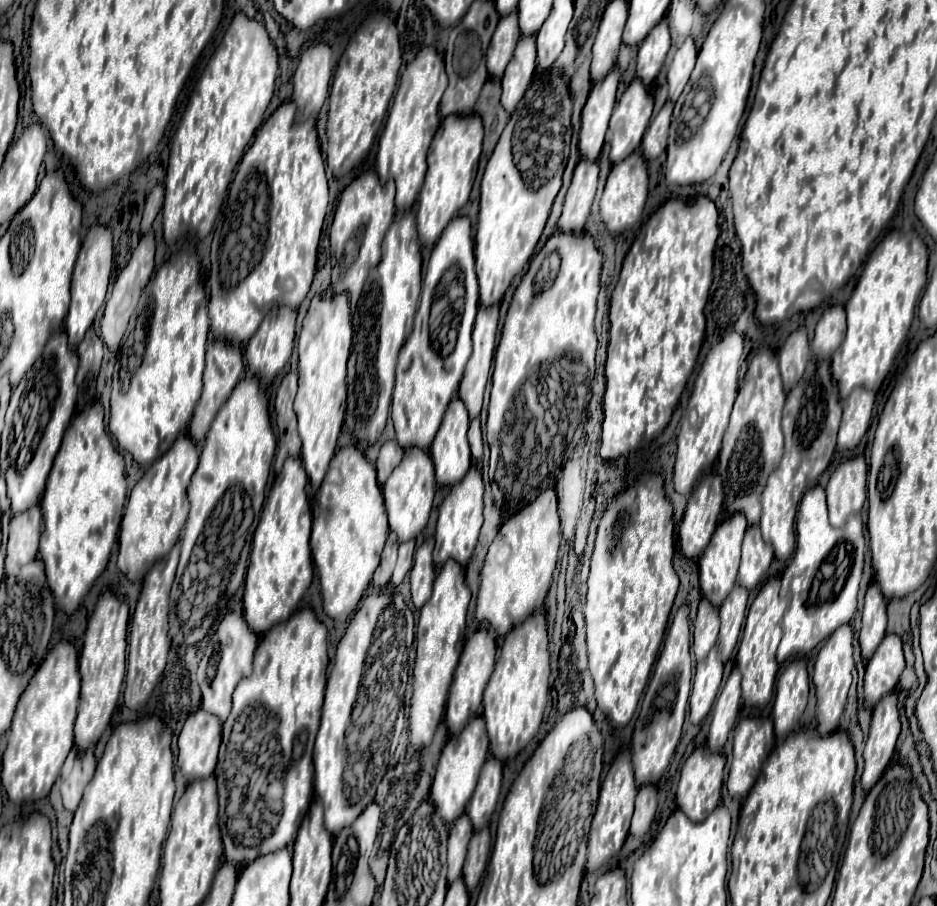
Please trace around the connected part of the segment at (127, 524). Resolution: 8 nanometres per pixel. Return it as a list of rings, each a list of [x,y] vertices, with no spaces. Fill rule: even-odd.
[[[183,435],[159,461],[153,461],[153,465],[145,471],[145,475],[139,479],[135,489],[131,491],[131,497],[125,505],[123,523],[121,523],[121,537],[119,537],[119,557],[117,567],[121,573],[125,573],[129,579],[141,581],[143,575],[151,569],[151,565],[165,557],[171,549],[171,545],[177,541],[187,513],[189,513],[189,483],[197,469],[199,461],[199,449],[191,437]]]

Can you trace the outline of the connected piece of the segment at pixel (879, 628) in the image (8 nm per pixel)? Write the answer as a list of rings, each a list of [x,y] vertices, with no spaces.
[[[871,583],[867,593],[865,593],[865,605],[861,613],[861,631],[859,631],[859,645],[861,645],[861,655],[863,659],[869,659],[881,639],[885,637],[885,625],[887,625],[887,615],[885,615],[887,599],[881,593],[877,583]]]

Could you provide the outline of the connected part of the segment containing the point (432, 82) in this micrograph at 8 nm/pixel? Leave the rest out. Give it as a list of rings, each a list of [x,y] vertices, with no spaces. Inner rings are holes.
[[[423,47],[399,77],[399,87],[395,91],[383,133],[379,137],[377,173],[383,181],[387,181],[387,177],[395,179],[395,205],[399,213],[413,207],[417,193],[423,185],[423,177],[427,171],[425,157],[429,143],[439,127],[439,101],[445,89],[447,75],[443,67],[443,57],[433,47]]]

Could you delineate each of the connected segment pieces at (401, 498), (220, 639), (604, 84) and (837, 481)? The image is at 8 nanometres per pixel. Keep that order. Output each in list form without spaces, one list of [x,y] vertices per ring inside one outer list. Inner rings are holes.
[[[419,447],[405,449],[401,463],[393,469],[389,479],[383,483],[389,527],[397,535],[399,543],[415,539],[427,525],[431,505],[433,505],[433,491],[435,491],[435,475],[433,475],[433,465],[431,465],[429,453]]]
[[[229,609],[229,611],[217,621],[215,639],[217,639],[217,643],[219,643],[217,673],[215,673],[215,679],[211,681],[211,685],[209,685],[211,693],[203,693],[201,707],[203,707],[207,713],[213,713],[213,715],[217,715],[221,721],[225,721],[227,715],[229,715],[229,711],[231,711],[231,695],[233,695],[233,689],[235,689],[237,681],[239,681],[241,677],[247,677],[247,675],[251,673],[253,653],[255,653],[255,649],[257,649],[259,637],[257,637],[255,633],[251,633],[251,629],[247,627],[247,623],[243,621],[243,613],[241,613],[241,611]]]
[[[615,65],[615,69],[611,69],[611,73],[603,77],[603,81],[593,83],[587,103],[583,107],[583,127],[579,135],[579,151],[589,161],[593,161],[603,147],[607,123],[615,107],[619,77],[621,77],[621,69],[619,65]]]
[[[855,455],[835,465],[829,483],[825,487],[833,525],[839,527],[849,515],[861,511],[867,499],[865,487],[867,487],[867,465],[863,455]]]

